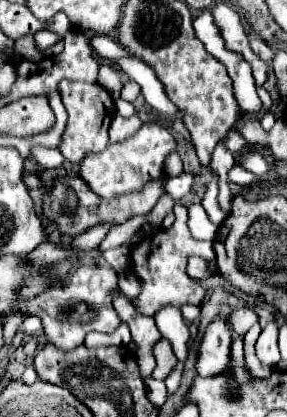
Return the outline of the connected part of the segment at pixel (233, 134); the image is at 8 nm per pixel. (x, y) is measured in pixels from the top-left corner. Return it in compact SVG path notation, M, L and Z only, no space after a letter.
M233 127L233 129L223 137L223 143L225 143L227 151L231 151L231 153L241 151L241 149L245 149L245 147L247 147L247 141L245 141L243 137L239 137L239 135L237 135L237 129L235 129L235 127Z

